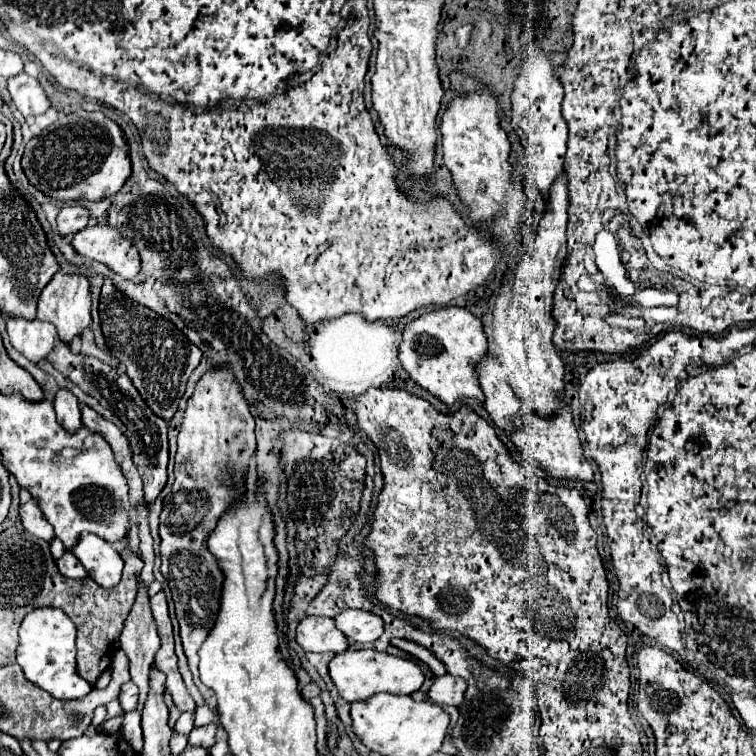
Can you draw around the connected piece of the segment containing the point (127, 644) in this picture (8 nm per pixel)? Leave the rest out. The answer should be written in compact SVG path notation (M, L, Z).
M139 580L139 596L131 608L131 614L125 620L125 628L121 632L121 648L129 658L129 674L131 680L139 688L139 704L137 710L143 710L143 702L149 694L149 670L153 664L153 654L159 650L159 634L155 620L149 608L147 588L141 586Z

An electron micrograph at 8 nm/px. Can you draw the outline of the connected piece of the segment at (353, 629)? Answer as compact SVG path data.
M345 610L335 618L335 622L349 642L373 642L383 632L383 620L365 610Z

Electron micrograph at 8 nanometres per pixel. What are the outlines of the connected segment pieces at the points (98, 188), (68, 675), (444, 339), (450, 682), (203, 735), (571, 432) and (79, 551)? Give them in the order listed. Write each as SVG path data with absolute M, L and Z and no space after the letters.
M103 112L61 114L55 124L29 140L21 166L29 182L49 198L99 202L113 196L131 174L129 148L121 128Z
M37 608L29 612L19 628L17 662L25 672L25 678L47 690L61 700L83 698L91 692L91 684L83 680L75 670L75 624L59 608Z
M447 306L421 314L405 326L403 342L399 344L399 360L407 374L425 390L435 394L447 406L457 398L483 400L483 392L475 374L475 366L487 354L487 336L483 324L467 308Z
M445 674L437 678L429 690L429 700L439 706L459 706L463 702L465 680Z
M211 722L209 726L193 728L189 734L189 744L209 750L215 744L215 732L217 732L217 722Z
M563 406L563 410L559 410L559 414L555 414L555 418L539 418L535 414L525 416L519 430L515 430L515 434L511 434L511 440L515 442L515 446L521 452L525 452L525 456L529 454L531 458L535 458L539 462L539 466L549 472L551 478L581 480L581 482L593 480L593 470L591 470L589 462L585 460L585 454L581 450L581 442L577 436L577 428L571 420L569 406Z
M81 534L79 542L69 550L85 566L89 578L103 588L113 588L121 580L123 560L117 548L103 542L97 534Z

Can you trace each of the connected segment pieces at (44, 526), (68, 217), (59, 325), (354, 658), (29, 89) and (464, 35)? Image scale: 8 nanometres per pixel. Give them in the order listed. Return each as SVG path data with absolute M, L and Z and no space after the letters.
M29 500L27 504L21 506L19 518L21 518L21 524L23 524L23 528L27 532L35 534L37 538L43 538L45 542L53 542L55 540L55 532L51 530L51 524L43 516L43 512L39 510L35 500Z
M63 206L57 214L57 230L61 236L83 230L89 222L89 212L83 206Z
M57 272L39 296L37 318L55 324L59 340L71 344L75 336L81 336L87 328L91 328L91 292L89 292L87 278Z
M345 650L343 654L335 654L329 662L329 674L339 690L339 696L347 702L365 700L377 692L413 694L423 684L423 672L415 662L377 650Z
M25 72L9 78L7 88L13 98L13 104L25 118L43 114L49 108L49 100L45 98L39 82L35 78L27 76Z
M465 24L465 26L459 26L459 28L455 30L455 40L457 40L457 46L459 46L461 50L467 46L471 32L473 32L473 24Z

